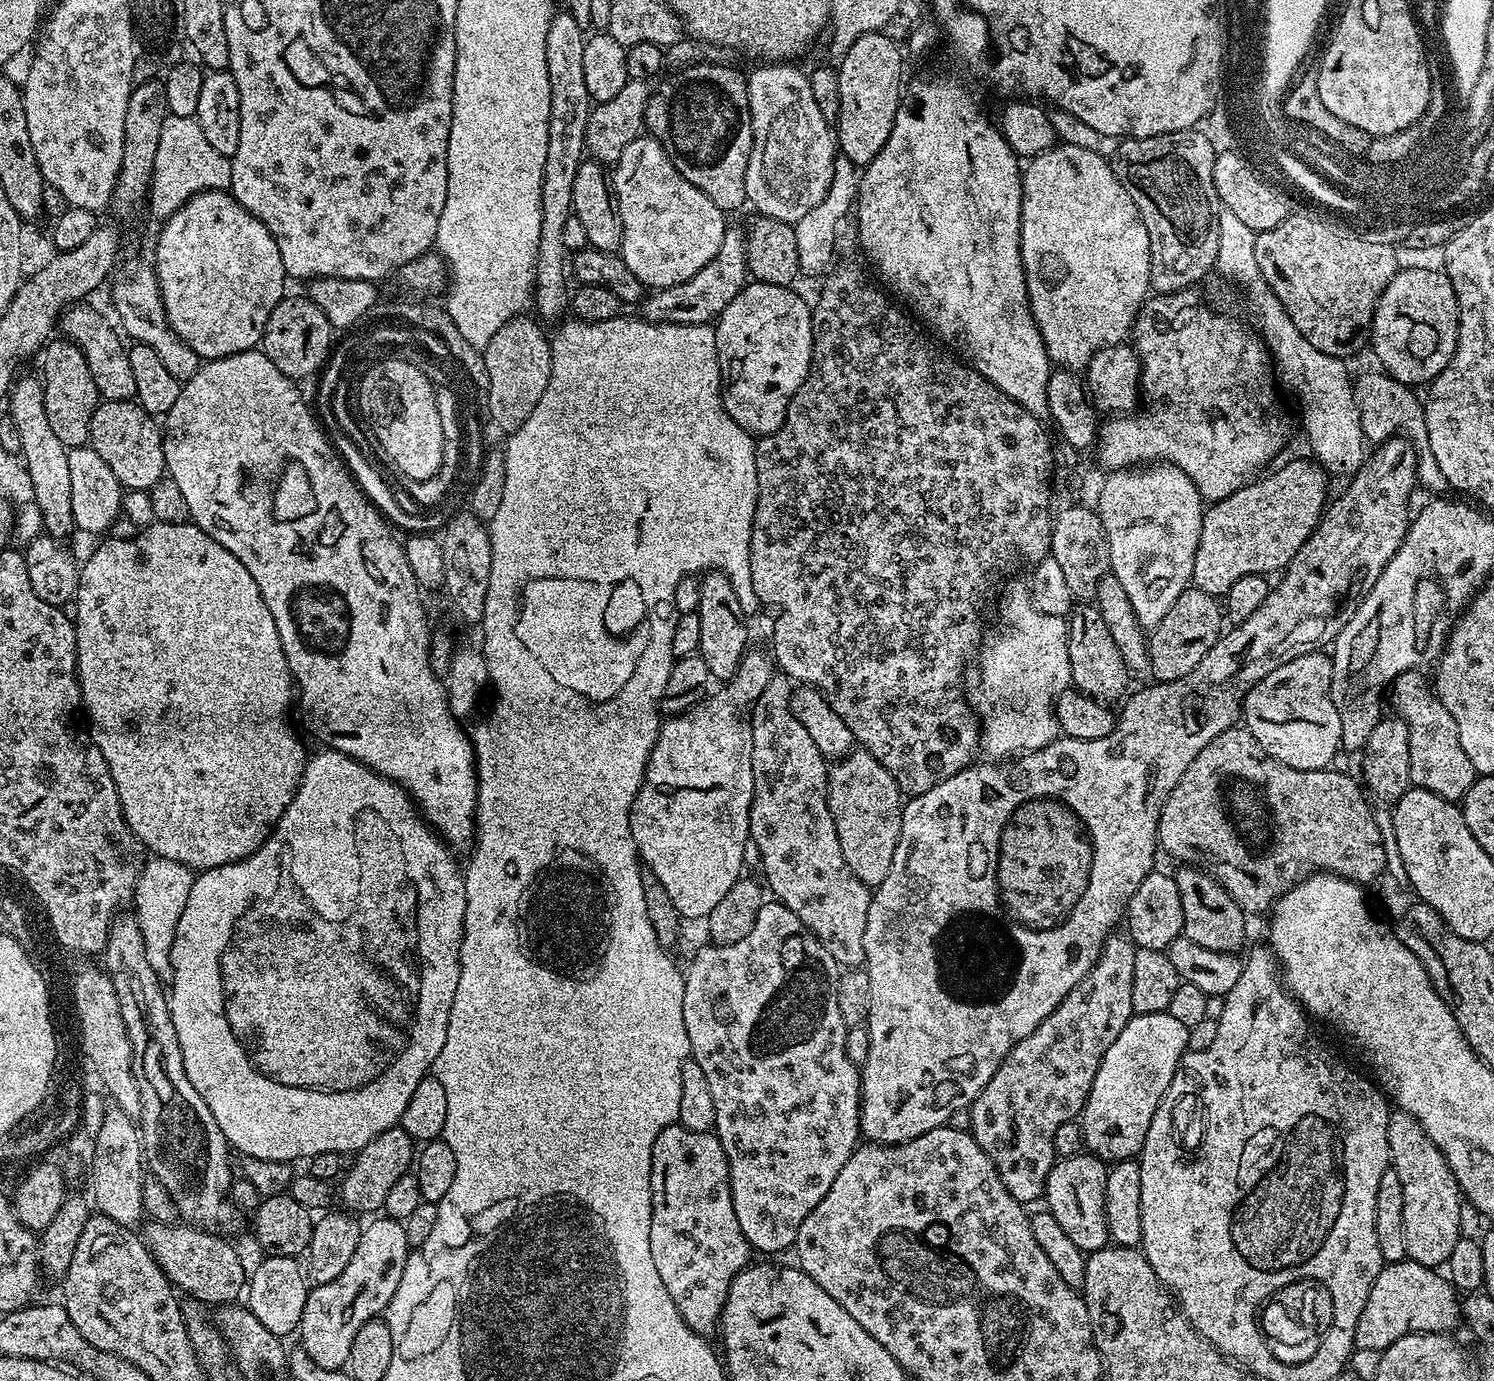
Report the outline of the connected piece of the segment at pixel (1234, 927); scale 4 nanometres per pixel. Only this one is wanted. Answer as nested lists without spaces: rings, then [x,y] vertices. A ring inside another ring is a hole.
[[[1180,866],[1174,875],[1178,886],[1178,898],[1182,898],[1182,935],[1190,938],[1190,942],[1198,942],[1198,946],[1206,946],[1206,950],[1239,953],[1244,939],[1248,936],[1246,913],[1240,909],[1238,902],[1226,894],[1226,890],[1207,871],[1196,866]]]

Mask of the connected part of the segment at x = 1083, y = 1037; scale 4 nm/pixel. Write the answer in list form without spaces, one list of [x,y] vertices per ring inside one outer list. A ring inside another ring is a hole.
[[[1109,935],[1100,957],[1086,978],[1082,978],[1082,982],[1078,982],[1078,986],[1074,986],[1066,998],[1062,998],[1062,1002],[1042,1021],[1038,1030],[1012,1047],[1010,1054],[998,1066],[994,1078],[986,1082],[970,1105],[972,1136],[994,1162],[1002,1186],[1006,1186],[1006,1190],[1010,1190],[1010,1194],[1021,1202],[1039,1201],[1043,1197],[1048,1175],[1058,1159],[1052,1136],[1060,1124],[1079,1117],[1090,1094],[1090,1086],[1098,1074],[1098,1066],[1102,1066],[1102,1058],[1106,1058],[1106,1050],[1114,1046],[1114,1038],[1122,1034],[1126,1022],[1134,1015],[1130,994],[1134,987],[1137,947],[1127,935],[1116,935]]]

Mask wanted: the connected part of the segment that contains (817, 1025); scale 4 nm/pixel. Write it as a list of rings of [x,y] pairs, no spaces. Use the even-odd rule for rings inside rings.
[[[766,902],[761,906],[758,910],[758,922],[754,922],[754,930],[750,930],[750,934],[746,934],[746,938],[742,938],[742,942],[712,944],[707,947],[708,948],[700,948],[697,950],[696,957],[692,960],[692,965],[686,968],[684,972],[682,1018],[686,1022],[686,1034],[690,1038],[690,1056],[691,1059],[698,1062],[698,1066],[702,1066],[702,1074],[706,1074],[706,1082],[710,1082],[710,1095],[714,1097],[714,1114],[716,1115],[716,1127],[714,1131],[722,1142],[722,1150],[728,1159],[730,1190],[734,1198],[734,1214],[738,1214],[738,1226],[742,1226],[742,1234],[748,1240],[750,1247],[757,1253],[780,1252],[783,1248],[791,1249],[793,1245],[795,1245],[798,1226],[802,1226],[806,1214],[810,1214],[810,1210],[814,1210],[814,1206],[818,1206],[818,1202],[822,1202],[822,1198],[826,1198],[826,1190],[830,1190],[834,1178],[838,1178],[838,1170],[842,1170],[842,1166],[846,1166],[850,1154],[862,1140],[862,1133],[860,1131],[860,1072],[858,1071],[858,1065],[854,1062],[850,1062],[850,1058],[846,1058],[846,1034],[848,1033],[848,1028],[842,1018],[842,1010],[838,1010],[838,982],[840,981],[842,968],[830,954],[830,950],[826,950],[824,943],[802,923],[786,905],[779,902]]]

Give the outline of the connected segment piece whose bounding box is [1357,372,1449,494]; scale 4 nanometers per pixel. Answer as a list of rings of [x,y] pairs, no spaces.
[[[1377,372],[1358,384],[1358,407],[1365,439],[1374,444],[1383,443],[1387,439],[1402,437],[1412,443],[1416,450],[1417,481],[1424,488],[1431,488],[1432,493],[1445,493],[1449,487],[1445,475],[1439,469],[1434,454],[1429,450],[1429,435],[1426,434],[1425,414],[1421,399],[1409,385],[1399,383],[1387,373]]]

